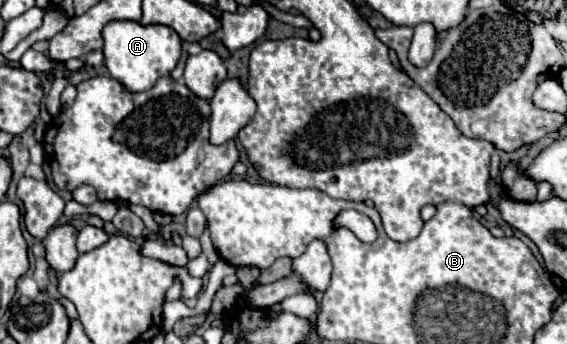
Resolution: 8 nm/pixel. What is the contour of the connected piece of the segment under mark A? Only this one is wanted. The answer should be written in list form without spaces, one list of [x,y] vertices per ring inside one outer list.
[[[110,22],[102,30],[104,66],[130,92],[144,92],[160,76],[168,76],[180,58],[182,42],[168,26],[142,26],[140,22]]]

